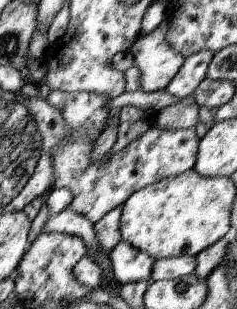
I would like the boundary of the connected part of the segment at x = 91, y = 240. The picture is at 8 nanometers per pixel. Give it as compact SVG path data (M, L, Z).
M67 207L60 213L53 213L52 216L46 220L41 232L56 232L66 233L78 236L85 241L86 246L94 252L103 252L102 246L96 240L96 232L94 232L94 224L82 214L74 212L70 207Z

